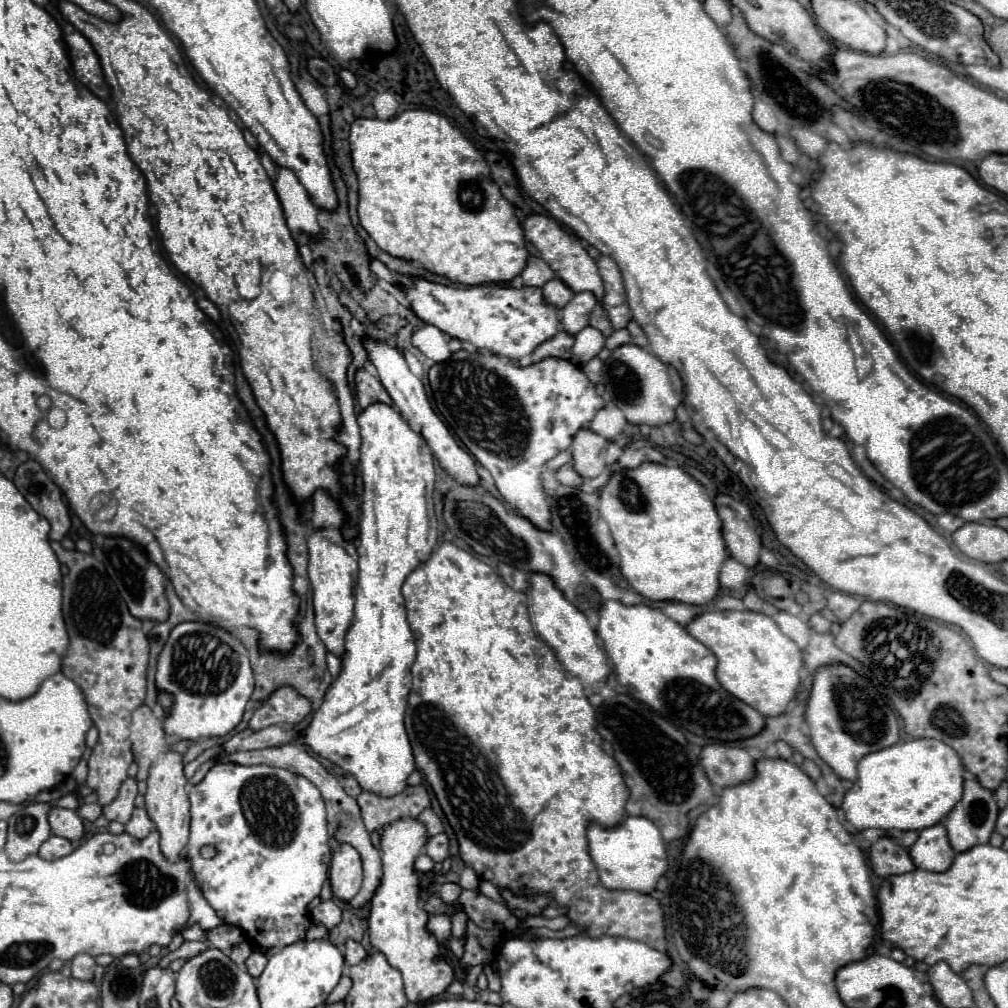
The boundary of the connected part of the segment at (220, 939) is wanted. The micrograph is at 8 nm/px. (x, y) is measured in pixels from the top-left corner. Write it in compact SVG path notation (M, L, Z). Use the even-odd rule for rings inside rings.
M221 924L213 930L207 932L207 940L211 946L219 948L219 950L227 950L227 948L233 948L235 944L243 942L243 932L237 928L237 926L229 926L229 924Z

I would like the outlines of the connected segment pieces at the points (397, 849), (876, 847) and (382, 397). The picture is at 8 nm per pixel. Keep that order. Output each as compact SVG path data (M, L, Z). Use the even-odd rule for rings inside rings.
M401 818L381 832L383 852L383 882L371 900L369 936L371 944L385 954L387 962L401 970L405 982L405 994L409 1002L427 1002L439 996L453 982L453 968L441 960L439 944L427 930L429 914L419 908L419 876L413 868L413 860L427 844L427 832L415 818Z
M879 838L871 846L871 868L879 878L905 874L915 868L909 852L891 838Z
M367 370L357 372L355 384L357 384L357 402L359 402L361 410L371 406L373 402L385 402L385 404L393 406L393 400L389 398L383 384L373 374L369 374Z

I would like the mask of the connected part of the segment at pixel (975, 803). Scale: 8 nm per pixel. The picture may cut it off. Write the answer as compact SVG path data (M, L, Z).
M975 778L965 780L965 792L961 802L951 810L951 814L945 818L945 828L949 834L949 842L953 846L953 850L957 854L977 846L977 844L987 844L991 832L995 830L995 822L997 822L997 802L995 802L995 794L987 788L983 788Z

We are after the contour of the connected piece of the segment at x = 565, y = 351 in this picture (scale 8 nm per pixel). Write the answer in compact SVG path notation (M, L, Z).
M559 332L555 334L551 340L543 342L541 346L535 348L535 352L531 354L531 362L541 362L545 358L561 358L561 360L569 360L571 358L571 348L573 348L573 336Z

